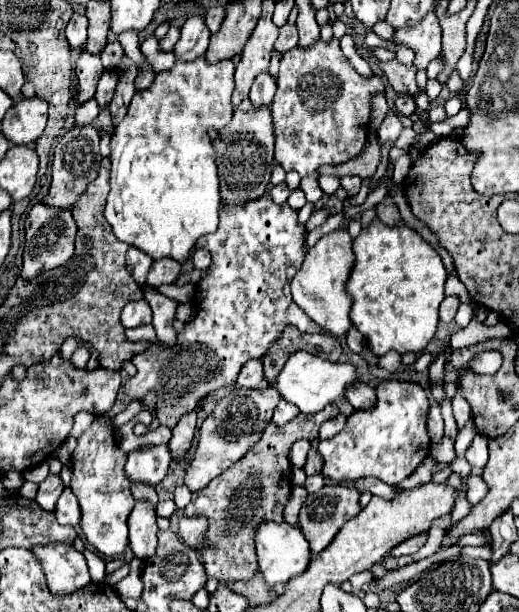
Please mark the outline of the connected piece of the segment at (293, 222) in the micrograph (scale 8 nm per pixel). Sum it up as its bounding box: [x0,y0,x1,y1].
[124,193,322,429]

